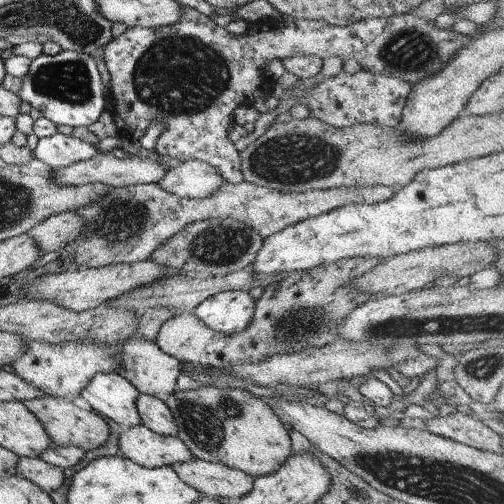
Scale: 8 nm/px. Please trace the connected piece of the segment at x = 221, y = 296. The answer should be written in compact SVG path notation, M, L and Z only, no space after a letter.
M226 291L209 296L192 312L207 327L231 335L243 331L252 320L255 299L246 291Z

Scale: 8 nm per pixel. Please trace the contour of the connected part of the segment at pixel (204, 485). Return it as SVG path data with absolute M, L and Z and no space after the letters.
M196 458L190 462L174 463L172 468L180 480L195 488L202 496L222 496L231 501L247 495L255 481L253 476L243 470Z

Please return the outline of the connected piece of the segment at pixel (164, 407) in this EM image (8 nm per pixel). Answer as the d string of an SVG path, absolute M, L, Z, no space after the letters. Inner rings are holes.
M140 393L136 401L142 423L164 436L177 436L177 426L168 405L160 398Z

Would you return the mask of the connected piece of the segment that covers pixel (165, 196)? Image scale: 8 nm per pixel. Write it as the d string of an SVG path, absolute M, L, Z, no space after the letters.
M244 180L238 184L225 182L212 196L203 199L181 199L162 190L158 183L117 187L94 204L72 210L74 214L80 214L86 224L82 234L59 251L59 258L70 258L74 269L143 261L150 258L152 252L165 240L180 232L186 225L216 217L243 222L265 239L289 226L338 207L354 203L373 205L384 202L392 198L395 192L395 187L377 184L285 193Z

